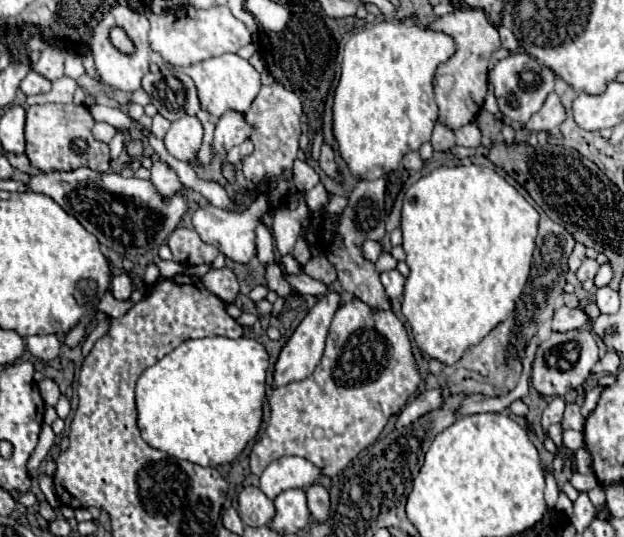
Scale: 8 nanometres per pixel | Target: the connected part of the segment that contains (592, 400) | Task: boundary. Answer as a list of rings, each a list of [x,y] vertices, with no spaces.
[[[595,385],[595,387],[591,389],[591,393],[587,393],[587,395],[585,395],[583,405],[581,405],[581,415],[583,415],[583,417],[587,417],[587,415],[595,409],[595,405],[597,405],[597,401],[599,401],[599,393],[601,393],[601,391],[603,391],[603,387],[597,387],[597,385]]]

